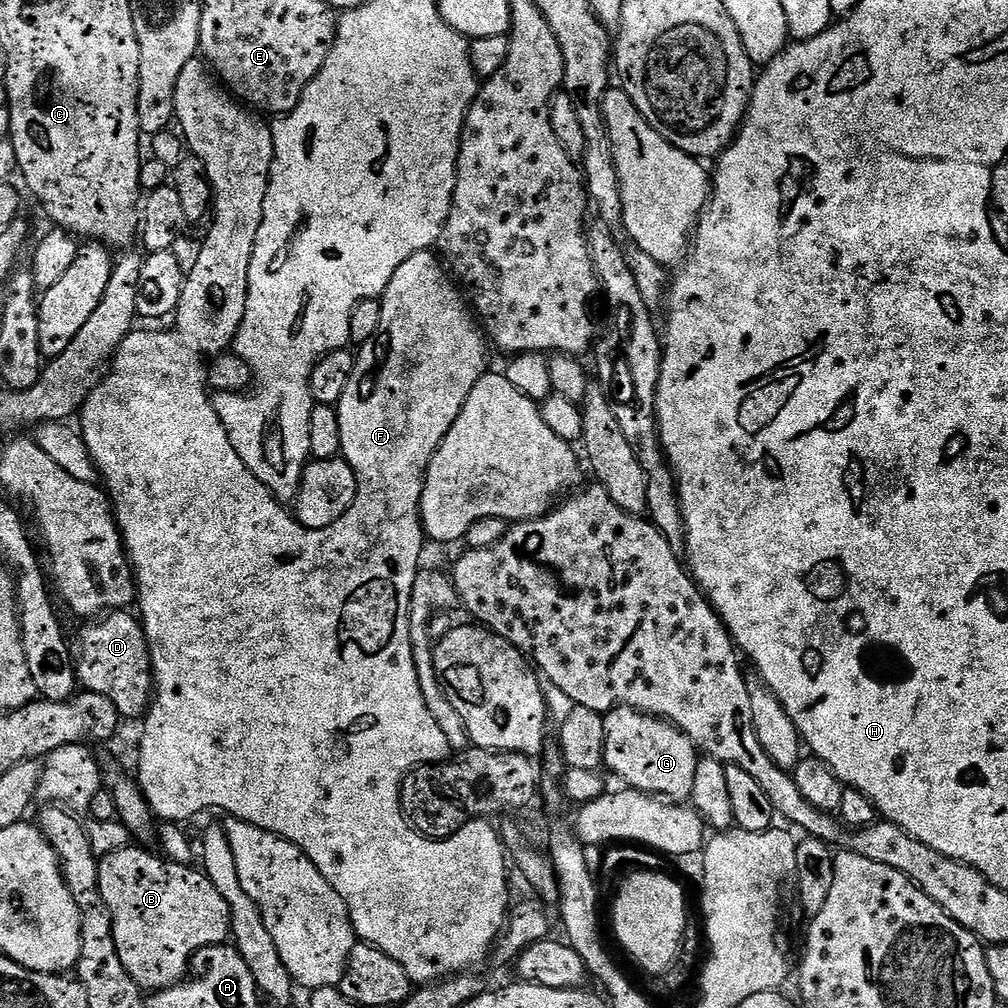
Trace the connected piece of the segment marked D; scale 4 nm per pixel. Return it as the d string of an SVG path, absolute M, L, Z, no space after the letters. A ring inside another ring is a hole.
M131 611L109 612L95 622L88 622L80 632L76 674L87 691L102 694L114 702L125 721L139 721L147 713L154 695L152 651L144 637L144 626Z

